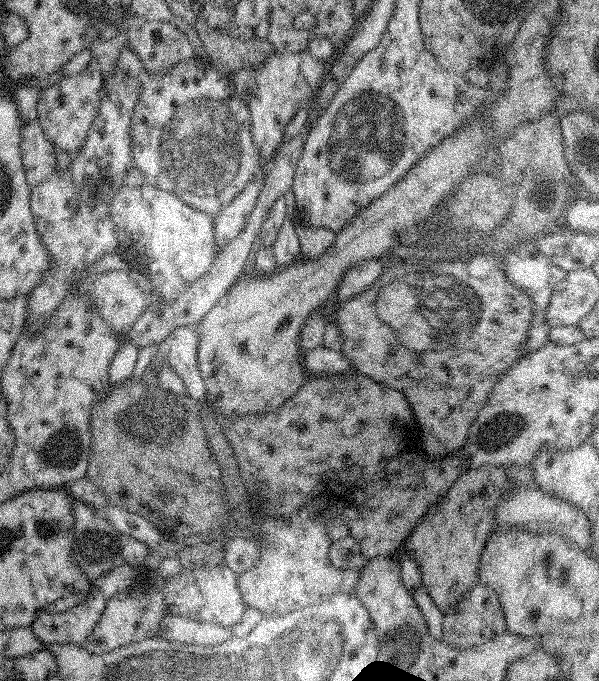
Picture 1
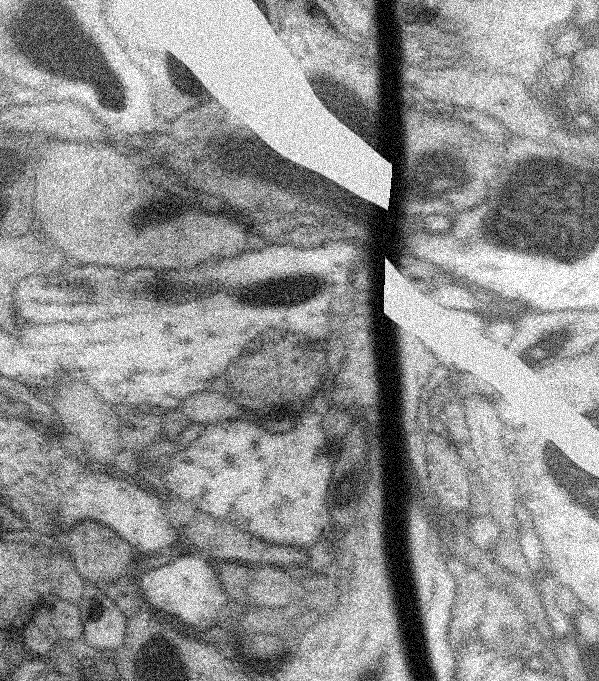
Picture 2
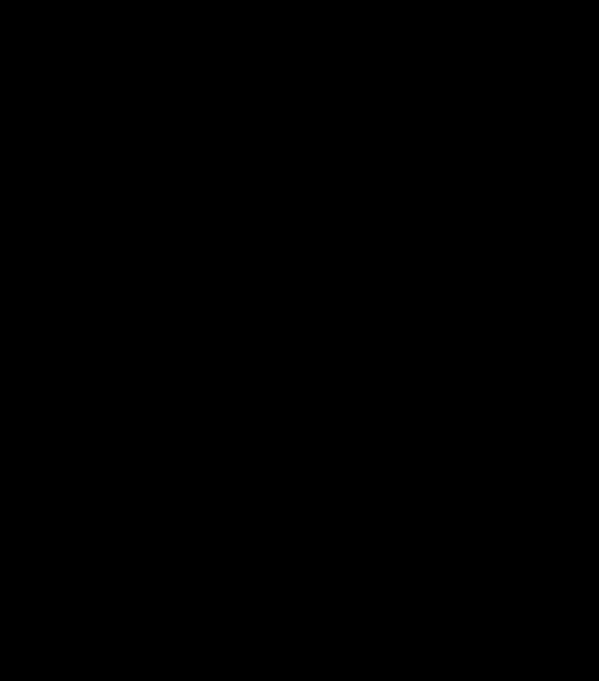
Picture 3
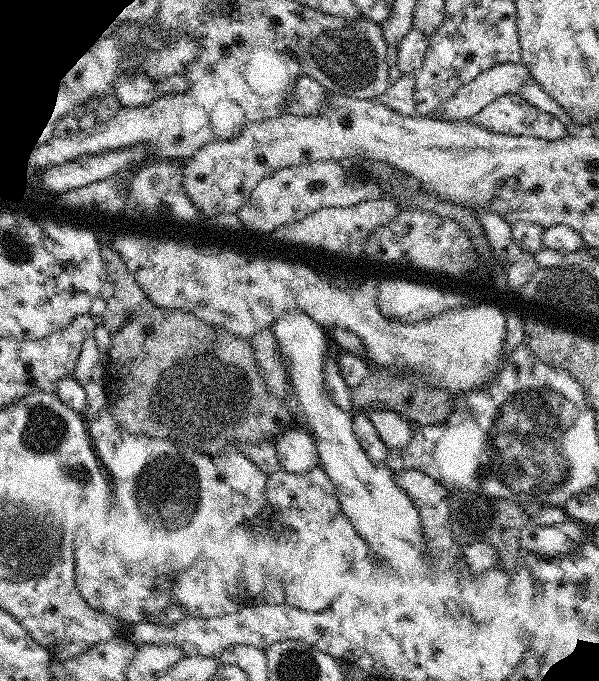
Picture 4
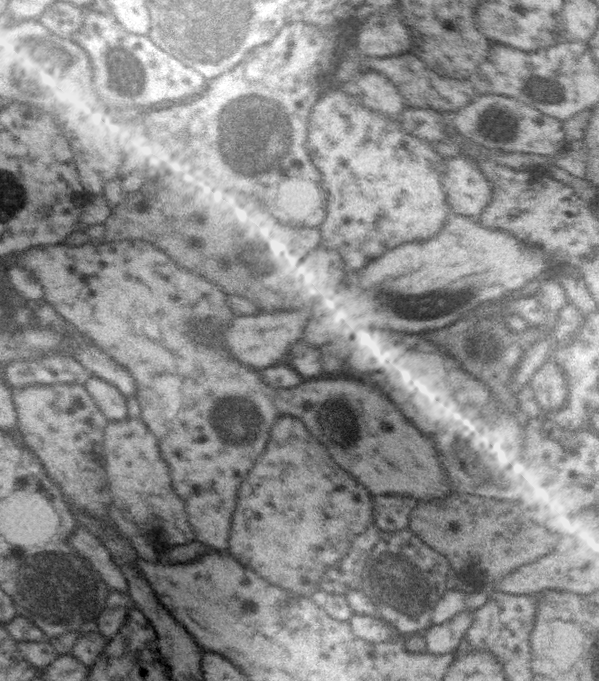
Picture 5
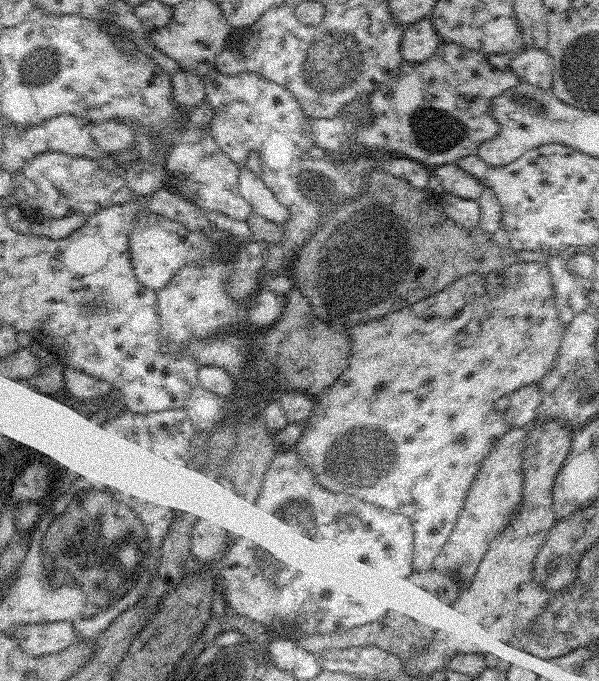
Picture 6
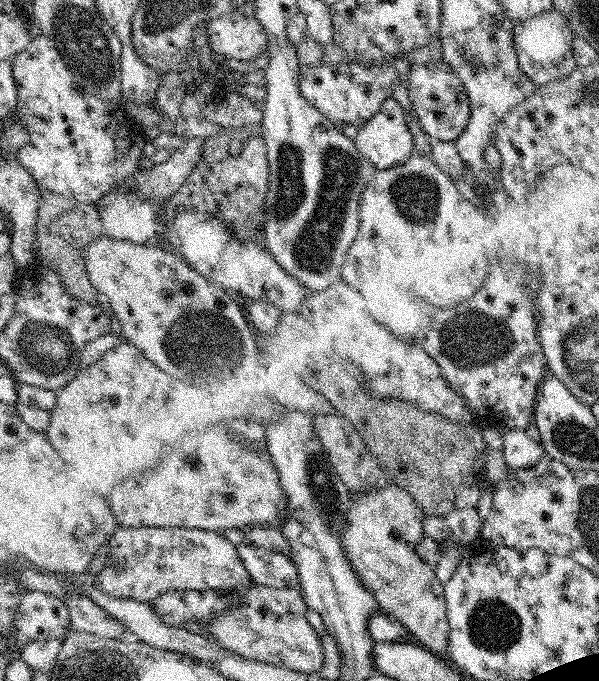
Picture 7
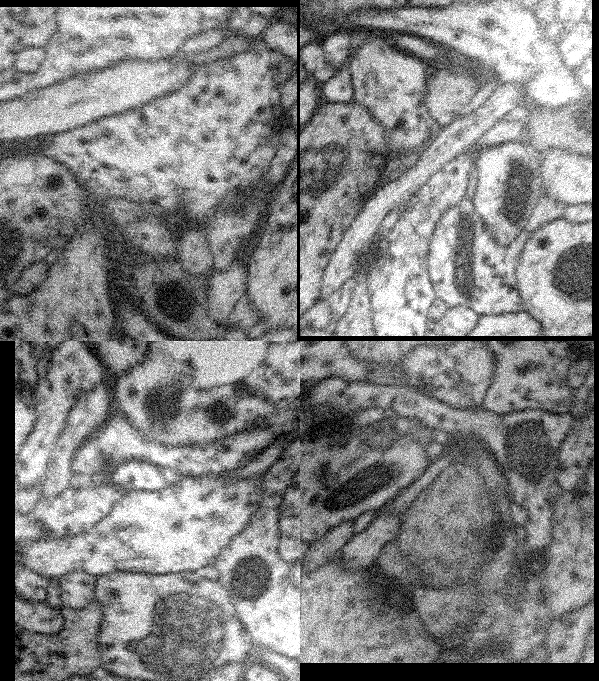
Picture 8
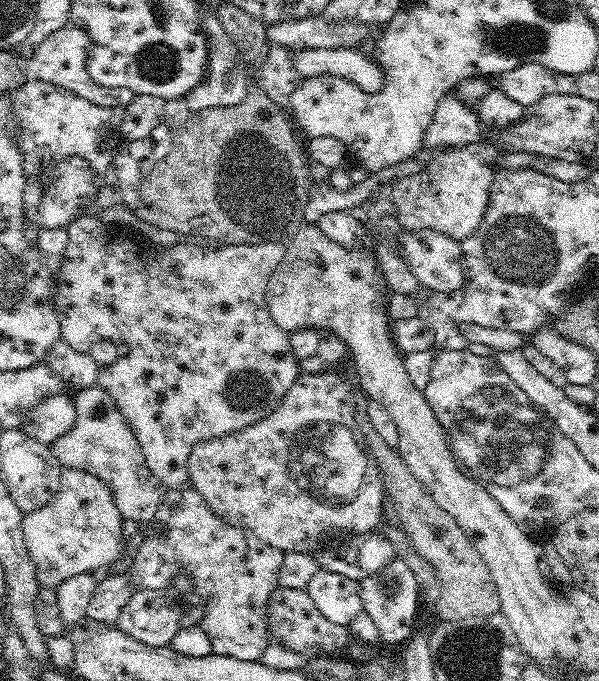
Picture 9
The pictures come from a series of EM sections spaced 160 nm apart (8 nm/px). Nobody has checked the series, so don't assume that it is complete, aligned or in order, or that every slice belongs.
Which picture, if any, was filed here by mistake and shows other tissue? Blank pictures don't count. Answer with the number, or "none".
2

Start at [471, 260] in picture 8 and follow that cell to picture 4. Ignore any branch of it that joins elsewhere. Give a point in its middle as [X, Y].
[413, 50]

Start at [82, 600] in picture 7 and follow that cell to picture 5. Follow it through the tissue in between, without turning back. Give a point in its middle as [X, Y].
[85, 545]

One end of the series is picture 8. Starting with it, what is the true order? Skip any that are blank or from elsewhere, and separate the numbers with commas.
8, 1, 9, 6, 4, 5, 7

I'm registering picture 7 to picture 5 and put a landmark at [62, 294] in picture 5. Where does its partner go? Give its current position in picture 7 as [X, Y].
[385, 592]

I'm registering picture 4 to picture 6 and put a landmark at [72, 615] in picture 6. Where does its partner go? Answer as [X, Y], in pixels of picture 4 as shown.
[591, 429]

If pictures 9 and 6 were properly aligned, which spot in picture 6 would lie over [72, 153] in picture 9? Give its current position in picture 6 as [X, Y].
[539, 203]

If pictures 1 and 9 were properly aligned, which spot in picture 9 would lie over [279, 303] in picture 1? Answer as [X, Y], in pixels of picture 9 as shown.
[365, 318]

